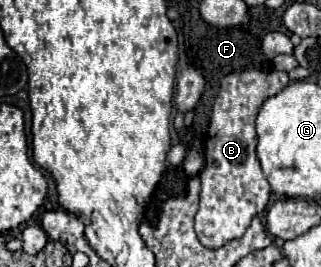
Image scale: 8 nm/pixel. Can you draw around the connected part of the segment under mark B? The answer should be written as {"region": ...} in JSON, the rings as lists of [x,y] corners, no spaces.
{"region":[[[244,70],[222,80],[220,92],[212,106],[212,118],[206,140],[206,166],[200,172],[202,192],[196,214],[196,236],[206,248],[222,248],[222,244],[240,238],[250,226],[252,218],[262,214],[270,200],[270,184],[256,158],[256,130],[254,120],[262,102],[276,96],[290,82],[286,72]]]}

